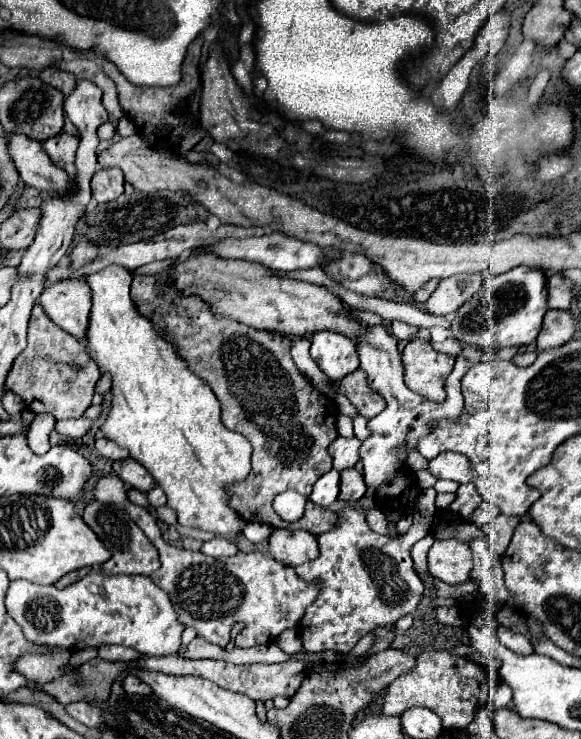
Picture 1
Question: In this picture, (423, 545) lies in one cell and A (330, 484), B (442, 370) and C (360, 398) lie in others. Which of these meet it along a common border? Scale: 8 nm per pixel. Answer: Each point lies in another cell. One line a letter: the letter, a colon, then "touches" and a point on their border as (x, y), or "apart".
A: apart
B: apart
C: apart

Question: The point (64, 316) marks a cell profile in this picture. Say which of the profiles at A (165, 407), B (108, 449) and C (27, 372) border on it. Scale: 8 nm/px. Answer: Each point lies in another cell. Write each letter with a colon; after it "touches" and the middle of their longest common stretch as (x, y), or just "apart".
A: touches (90, 306)
B: apart
C: touches (56, 323)

